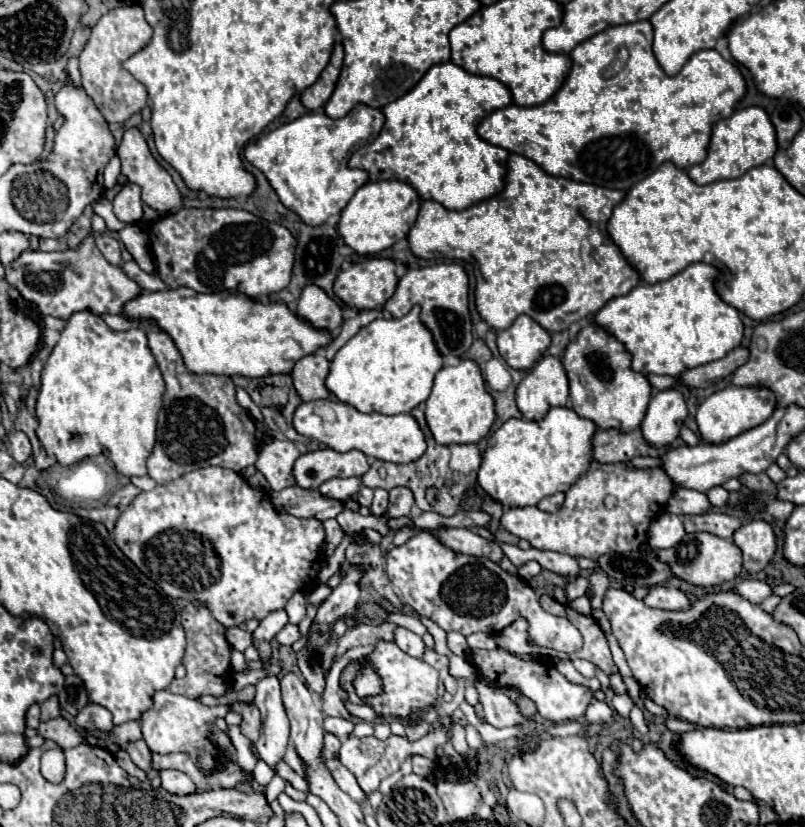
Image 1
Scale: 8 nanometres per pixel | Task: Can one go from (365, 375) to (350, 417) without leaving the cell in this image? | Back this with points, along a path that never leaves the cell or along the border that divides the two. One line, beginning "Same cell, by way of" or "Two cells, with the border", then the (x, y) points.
Two cells, with the border (332, 398), (348, 404), (348, 406), (356, 408), (358, 412), (363, 413), (379, 412), (380, 414), (387, 415), (410, 413)

